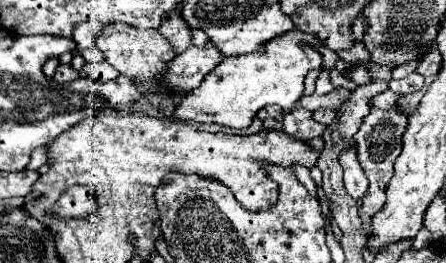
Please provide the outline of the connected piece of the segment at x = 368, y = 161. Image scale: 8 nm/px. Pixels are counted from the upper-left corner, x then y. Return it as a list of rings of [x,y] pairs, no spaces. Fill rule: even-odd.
[[[399,105],[391,107],[389,111],[379,109],[379,107],[371,107],[371,113],[363,119],[363,125],[355,133],[357,157],[359,157],[359,163],[361,163],[367,179],[369,179],[369,189],[367,189],[365,197],[361,199],[361,211],[365,215],[375,215],[385,205],[385,189],[389,185],[395,159],[399,157],[401,147],[403,147],[405,125],[407,125],[407,115],[403,113],[403,109]]]

